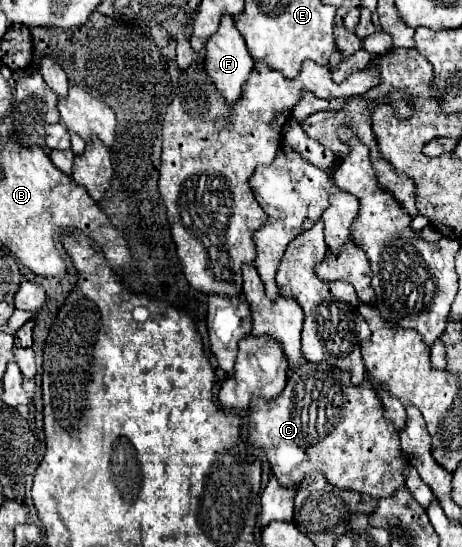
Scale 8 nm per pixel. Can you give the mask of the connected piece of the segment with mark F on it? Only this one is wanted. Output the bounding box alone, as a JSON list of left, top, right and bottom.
[204,16,254,106]

